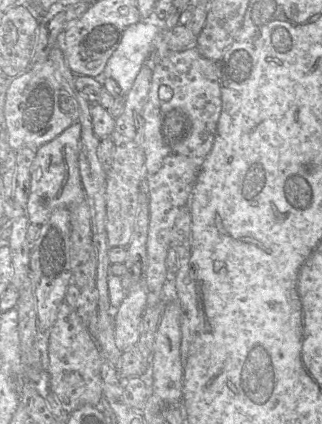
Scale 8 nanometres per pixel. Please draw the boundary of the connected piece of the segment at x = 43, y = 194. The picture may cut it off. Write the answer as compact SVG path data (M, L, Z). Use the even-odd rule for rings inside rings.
M75 121L52 141L40 146L31 165L31 188L27 202L27 218L31 224L45 224L53 211L67 208L71 222L71 269L89 259L94 252L89 205L79 171L81 124Z

